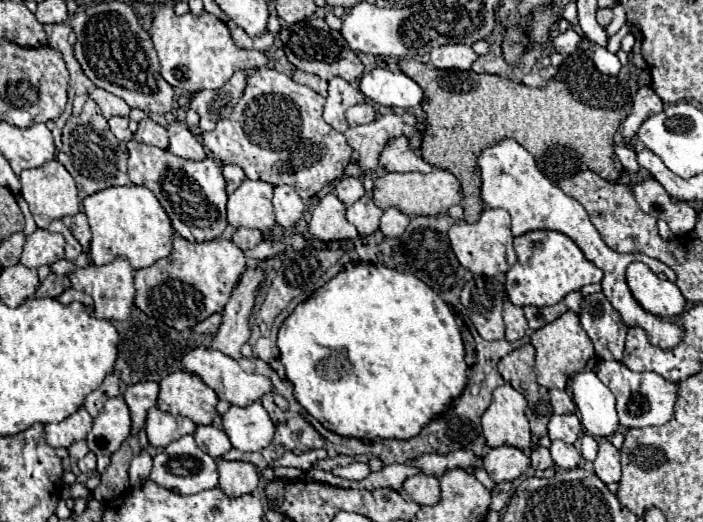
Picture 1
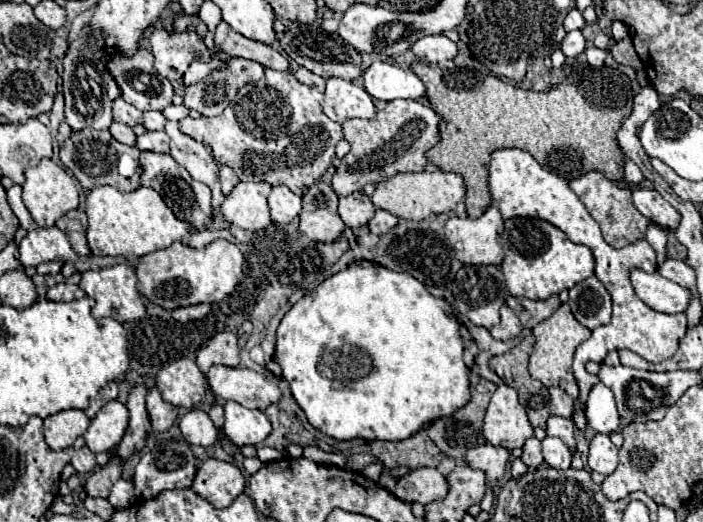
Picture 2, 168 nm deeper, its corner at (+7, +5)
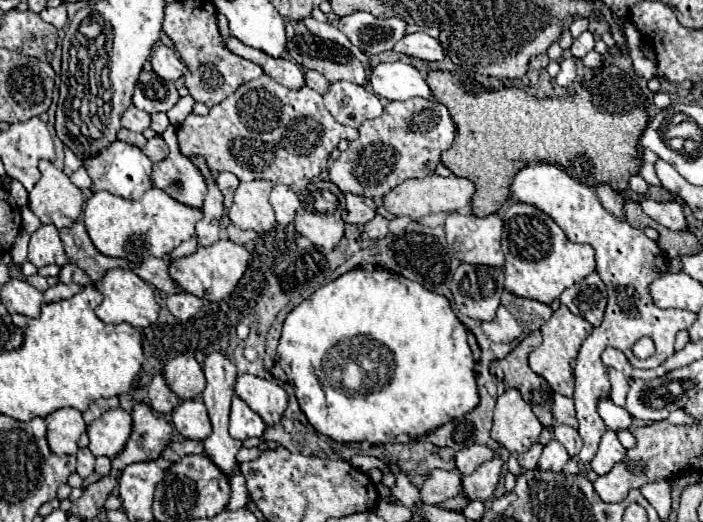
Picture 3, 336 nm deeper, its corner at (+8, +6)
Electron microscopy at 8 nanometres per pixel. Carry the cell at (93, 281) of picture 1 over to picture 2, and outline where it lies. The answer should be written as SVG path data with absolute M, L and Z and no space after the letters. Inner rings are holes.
M113 265L99 271L85 271L79 287L97 301L97 305L91 309L95 319L111 317L115 321L125 323L125 321L137 321L145 317L145 305L141 301L141 293L137 291L137 275L127 265Z

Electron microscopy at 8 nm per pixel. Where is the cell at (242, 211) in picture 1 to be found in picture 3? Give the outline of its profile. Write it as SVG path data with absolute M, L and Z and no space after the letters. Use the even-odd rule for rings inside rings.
M268 180L242 182L236 188L234 204L228 210L230 222L240 230L254 230L258 234L268 232L276 224L274 210L268 202L270 190L272 182Z

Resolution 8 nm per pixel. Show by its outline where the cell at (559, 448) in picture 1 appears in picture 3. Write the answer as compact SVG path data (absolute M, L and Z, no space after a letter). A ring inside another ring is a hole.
M550 440L546 446L544 446L544 452L540 456L540 462L538 462L538 468L540 470L552 470L552 472L560 472L566 462L568 462L568 452L564 450L564 446L556 440Z

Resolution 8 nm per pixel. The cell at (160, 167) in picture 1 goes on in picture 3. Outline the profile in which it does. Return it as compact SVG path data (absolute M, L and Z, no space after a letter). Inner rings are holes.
M170 124L161 135L168 145L170 156L154 164L154 170L150 176L152 186L164 190L170 198L178 200L180 204L200 210L208 192L206 182L200 170L196 170L186 156L178 154L176 133L177 128Z

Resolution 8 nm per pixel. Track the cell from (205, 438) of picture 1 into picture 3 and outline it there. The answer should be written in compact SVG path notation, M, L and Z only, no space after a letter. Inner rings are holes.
M186 400L172 414L176 430L190 440L206 440L212 434L206 406L200 400Z

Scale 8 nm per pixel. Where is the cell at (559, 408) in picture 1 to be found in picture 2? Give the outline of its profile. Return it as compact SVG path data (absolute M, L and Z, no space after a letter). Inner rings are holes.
M551 387L549 393L551 393L551 415L571 419L571 413L575 409L575 399L569 397L563 389L555 389L555 387Z

